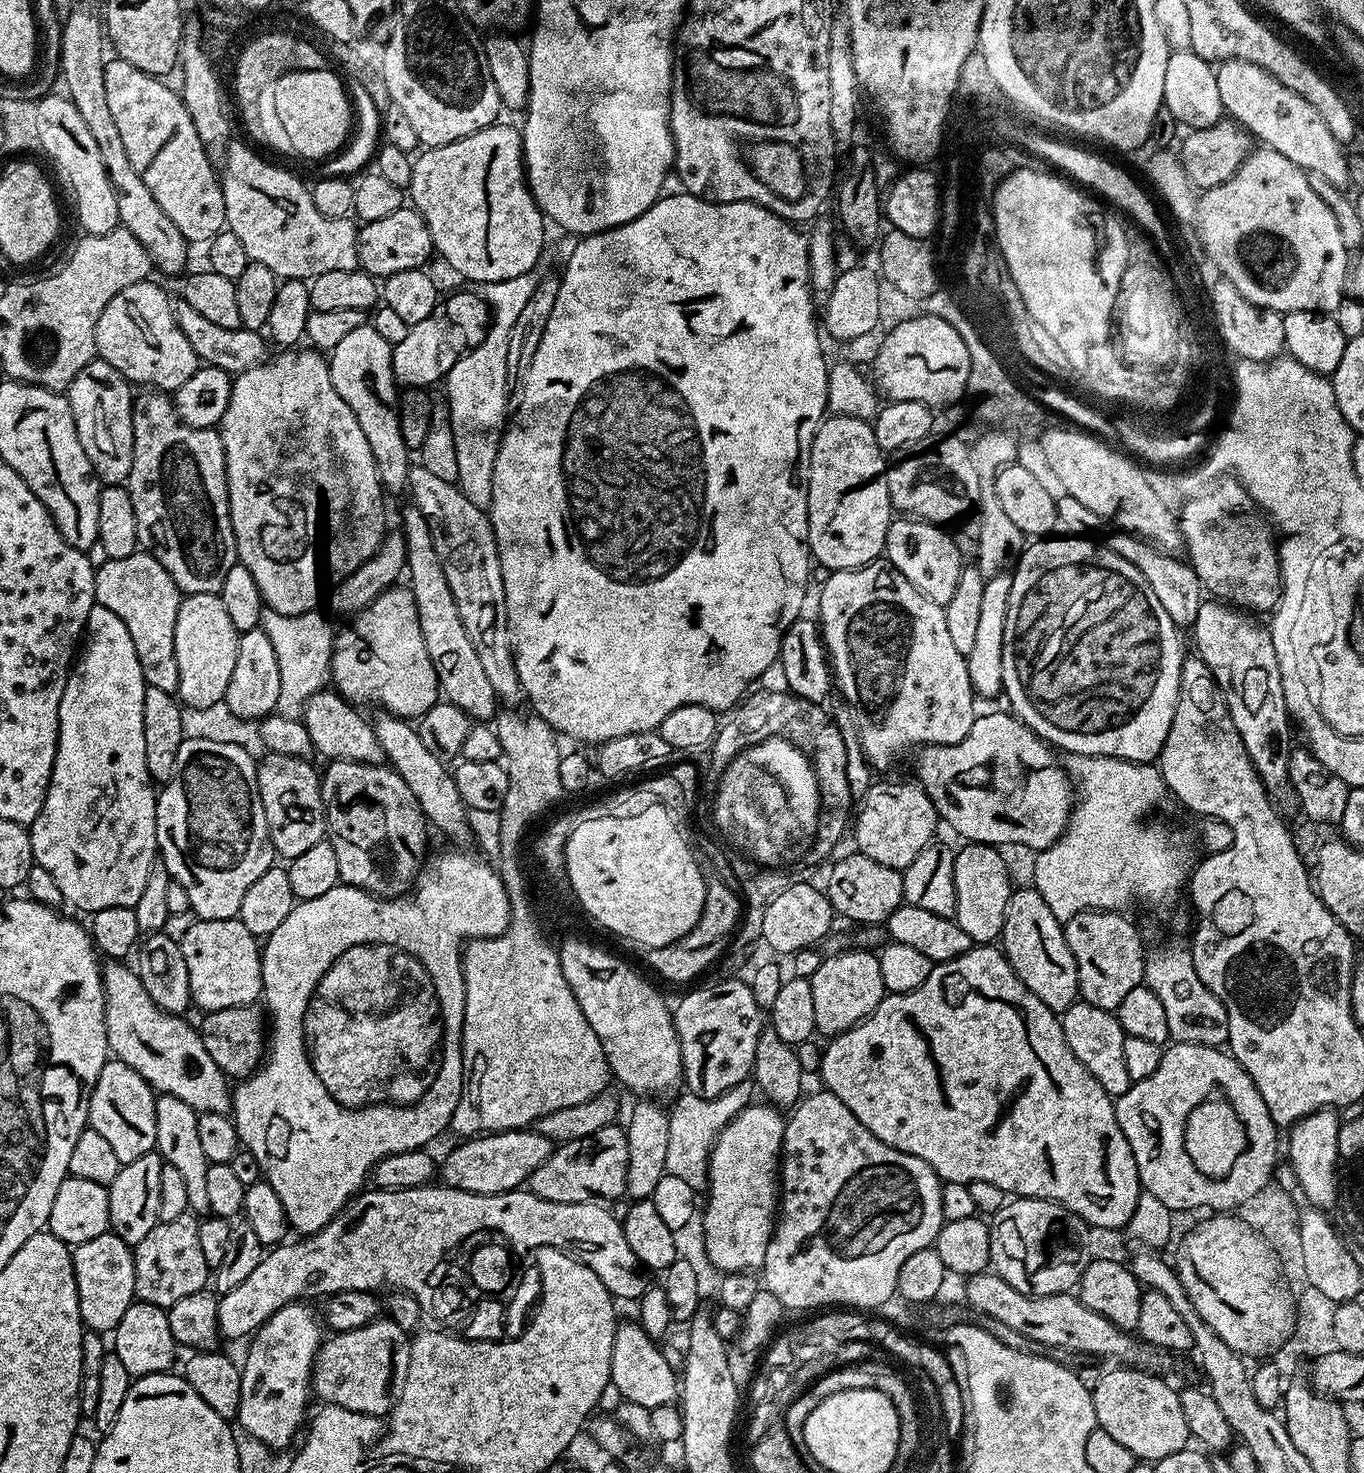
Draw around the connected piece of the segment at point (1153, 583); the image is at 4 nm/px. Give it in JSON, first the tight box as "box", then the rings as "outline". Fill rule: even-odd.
{"box":[1106,534,1202,629],"outline":[[[1116,534],[1106,540],[1106,547],[1114,554],[1126,558],[1126,562],[1134,565],[1144,575],[1146,582],[1150,582],[1150,590],[1154,590],[1158,602],[1166,609],[1166,614],[1175,622],[1177,629],[1191,629],[1198,617],[1198,608],[1202,601],[1202,585],[1190,563],[1172,554],[1165,554],[1156,545],[1147,540],[1139,539],[1131,534]]]}

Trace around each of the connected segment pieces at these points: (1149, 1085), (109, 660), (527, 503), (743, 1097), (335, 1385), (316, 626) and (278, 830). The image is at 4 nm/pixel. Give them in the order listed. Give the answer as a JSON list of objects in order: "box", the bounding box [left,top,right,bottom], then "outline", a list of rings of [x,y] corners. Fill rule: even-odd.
[{"box":[1115,1043,1278,1214],"outline":[[[1173,1043],[1165,1047],[1164,1057],[1158,1070],[1150,1074],[1150,1078],[1135,1081],[1126,1094],[1115,1097],[1116,1117],[1122,1134],[1126,1134],[1126,1142],[1130,1142],[1130,1150],[1134,1154],[1134,1162],[1138,1166],[1140,1186],[1158,1198],[1163,1205],[1171,1210],[1186,1210],[1187,1207],[1201,1206],[1201,1204],[1215,1205],[1221,1213],[1228,1214],[1242,1206],[1246,1198],[1253,1198],[1258,1190],[1262,1190],[1267,1183],[1274,1180],[1272,1171],[1276,1168],[1276,1132],[1278,1125],[1270,1118],[1270,1110],[1266,1110],[1266,1102],[1262,1102],[1262,1094],[1254,1086],[1250,1074],[1246,1074],[1243,1066],[1227,1051],[1220,1048],[1207,1048],[1201,1044]]]},{"box":[30,603,158,914],"outline":[[[95,603],[88,615],[86,625],[86,641],[88,645],[79,653],[74,667],[69,671],[66,690],[62,694],[62,702],[58,706],[58,722],[60,737],[56,743],[56,757],[52,767],[52,777],[48,783],[48,793],[42,802],[42,810],[38,818],[30,826],[32,833],[32,859],[50,873],[50,878],[62,890],[65,901],[85,914],[102,910],[106,906],[126,906],[135,908],[138,898],[142,898],[142,890],[146,886],[146,878],[150,878],[150,866],[158,858],[156,846],[156,797],[152,775],[146,766],[146,734],[142,734],[142,702],[144,701],[144,675],[142,666],[138,666],[138,654],[134,651],[134,638],[130,638],[130,630],[126,630],[126,622],[114,614],[114,610],[106,610],[106,606]]]},{"box":[490,194,830,746],"outline":[[[664,194],[664,195],[661,195],[661,197],[660,197],[660,199],[659,199],[659,200],[656,200],[656,201],[654,201],[654,203],[653,203],[653,204],[652,204],[652,205],[651,205],[651,206],[650,206],[650,210],[646,210],[646,211],[645,211],[645,212],[644,212],[644,213],[643,213],[643,214],[642,214],[642,215],[641,215],[641,216],[639,216],[639,217],[638,217],[638,218],[634,218],[634,219],[633,219],[633,220],[631,220],[631,221],[630,221],[630,222],[626,222],[626,223],[625,223],[625,224],[623,224],[623,225],[622,225],[622,226],[618,226],[618,227],[617,227],[617,228],[611,228],[611,229],[610,229],[610,230],[606,230],[606,231],[605,231],[605,232],[595,232],[595,233],[594,233],[594,235],[593,235],[593,236],[586,236],[586,237],[583,237],[583,238],[580,238],[580,239],[577,239],[577,240],[576,240],[576,241],[575,241],[575,243],[576,243],[576,249],[574,249],[574,250],[573,250],[573,252],[572,252],[572,253],[570,253],[570,254],[569,254],[569,256],[568,256],[568,265],[566,265],[566,266],[565,266],[565,268],[564,268],[564,272],[563,272],[563,271],[562,271],[562,275],[561,275],[561,276],[560,276],[560,289],[559,289],[559,290],[558,290],[558,298],[554,298],[554,310],[550,310],[550,322],[546,322],[546,330],[545,330],[545,331],[544,331],[544,333],[543,333],[543,334],[542,334],[542,342],[538,342],[538,350],[537,350],[537,351],[536,351],[536,353],[535,353],[535,354],[534,354],[534,362],[530,362],[530,370],[529,370],[529,371],[528,371],[528,373],[527,373],[527,374],[526,374],[526,382],[525,382],[525,383],[524,383],[524,392],[523,392],[523,393],[522,393],[522,394],[521,394],[521,395],[520,395],[520,396],[519,396],[519,398],[518,398],[518,403],[517,403],[517,404],[520,404],[520,405],[518,405],[518,406],[517,406],[517,408],[516,408],[516,417],[514,417],[514,418],[513,418],[513,420],[512,420],[512,417],[511,417],[511,420],[510,420],[510,423],[509,423],[509,424],[508,424],[508,425],[507,425],[507,427],[505,427],[505,428],[504,428],[504,429],[503,429],[503,432],[502,432],[502,435],[501,435],[501,438],[500,438],[500,450],[499,450],[499,452],[498,452],[498,458],[497,458],[497,459],[496,459],[496,462],[495,462],[495,464],[494,464],[494,486],[493,486],[493,487],[492,487],[492,507],[491,507],[491,509],[490,509],[490,517],[491,517],[491,521],[492,521],[492,526],[493,526],[493,534],[495,534],[495,536],[496,536],[496,542],[497,542],[497,552],[498,552],[498,554],[499,554],[499,555],[500,555],[500,562],[501,562],[501,574],[502,574],[502,585],[504,585],[504,586],[505,586],[505,602],[506,602],[506,614],[507,614],[507,615],[508,615],[508,626],[509,626],[509,636],[510,636],[510,638],[511,638],[511,639],[512,639],[512,652],[513,652],[513,658],[514,658],[514,660],[515,660],[515,662],[516,662],[516,668],[517,668],[517,672],[518,672],[518,678],[519,678],[519,679],[520,679],[520,682],[521,682],[521,689],[522,689],[522,690],[523,690],[523,691],[524,691],[524,695],[525,695],[525,697],[526,697],[526,700],[527,700],[527,703],[528,703],[528,704],[529,704],[529,702],[530,702],[530,703],[532,703],[532,708],[531,708],[531,711],[532,711],[532,712],[533,712],[533,713],[535,713],[535,715],[537,715],[537,716],[539,716],[539,717],[540,717],[540,719],[541,719],[541,720],[543,720],[543,721],[544,721],[544,723],[545,723],[545,724],[549,724],[549,726],[551,726],[551,727],[552,727],[552,728],[553,728],[553,730],[554,730],[554,731],[555,731],[555,732],[556,732],[556,733],[557,733],[557,734],[559,734],[559,735],[560,735],[560,736],[561,736],[561,737],[564,737],[564,736],[569,736],[569,738],[570,738],[570,739],[572,739],[572,740],[581,740],[581,742],[582,742],[582,743],[584,743],[584,744],[593,744],[593,746],[599,746],[599,745],[602,745],[602,744],[605,744],[605,743],[606,743],[606,741],[607,741],[607,740],[609,740],[609,739],[610,739],[610,738],[622,738],[622,734],[638,734],[638,733],[639,733],[639,732],[655,732],[655,731],[657,731],[657,729],[659,729],[659,727],[660,727],[660,724],[661,724],[661,722],[663,722],[663,720],[664,720],[664,719],[665,719],[665,718],[666,718],[666,714],[670,714],[670,713],[671,713],[671,712],[673,712],[673,710],[678,710],[678,706],[690,706],[690,705],[691,705],[691,704],[697,704],[697,705],[698,705],[698,706],[706,706],[706,707],[707,707],[707,708],[710,708],[710,709],[713,709],[713,710],[721,710],[721,709],[720,709],[720,708],[730,708],[730,709],[729,709],[729,710],[732,710],[732,709],[735,709],[735,708],[736,708],[736,707],[737,707],[737,705],[739,705],[739,704],[740,704],[740,703],[741,703],[741,700],[742,700],[742,697],[743,697],[743,696],[744,696],[744,695],[745,695],[745,693],[747,693],[747,692],[748,692],[748,691],[749,691],[749,689],[751,689],[751,688],[752,688],[752,687],[750,687],[750,686],[751,686],[751,684],[753,684],[753,685],[755,685],[755,684],[756,684],[756,683],[757,683],[757,681],[759,681],[759,679],[760,679],[760,675],[761,675],[761,674],[762,674],[762,670],[766,670],[766,666],[770,666],[770,665],[771,665],[771,664],[775,664],[775,663],[777,663],[777,661],[779,661],[779,659],[780,659],[780,647],[781,647],[781,646],[782,646],[782,638],[783,638],[783,635],[784,635],[784,634],[786,634],[786,632],[787,632],[787,628],[788,628],[788,627],[789,627],[789,626],[790,626],[790,625],[791,625],[791,624],[792,624],[792,623],[794,623],[794,622],[795,622],[795,621],[796,621],[796,620],[799,620],[799,619],[800,619],[800,618],[801,618],[801,616],[802,616],[802,613],[803,613],[803,612],[804,612],[804,611],[805,611],[805,610],[803,610],[803,608],[804,608],[804,595],[806,595],[806,594],[807,594],[807,592],[808,592],[808,564],[809,564],[809,565],[810,565],[810,553],[809,553],[809,550],[808,550],[808,475],[809,475],[809,474],[810,474],[810,450],[811,450],[811,449],[812,449],[812,443],[813,443],[813,442],[814,442],[814,438],[815,438],[815,437],[816,437],[816,431],[817,431],[817,430],[818,430],[818,429],[819,429],[819,428],[820,428],[820,421],[821,421],[821,420],[823,420],[823,419],[825,419],[825,416],[826,416],[826,409],[827,409],[827,406],[828,406],[828,374],[829,374],[829,371],[830,371],[830,364],[827,364],[827,362],[826,362],[826,361],[824,361],[824,348],[823,348],[823,346],[822,346],[822,345],[820,345],[820,332],[821,332],[821,329],[820,329],[820,328],[819,328],[819,327],[818,327],[818,308],[815,308],[815,306],[816,306],[816,307],[817,307],[817,305],[816,305],[816,304],[815,304],[815,303],[814,303],[814,297],[813,297],[813,294],[812,294],[812,285],[811,285],[811,284],[809,284],[809,282],[808,282],[808,242],[807,242],[807,239],[806,239],[806,236],[805,236],[805,233],[803,233],[803,234],[802,234],[802,233],[800,233],[800,232],[799,232],[799,230],[798,230],[798,229],[796,229],[796,228],[799,228],[799,227],[796,227],[796,226],[793,226],[793,225],[792,225],[792,224],[791,224],[791,223],[789,223],[789,221],[787,221],[787,220],[783,220],[783,218],[781,218],[781,216],[776,216],[776,215],[775,215],[775,214],[774,214],[774,213],[772,213],[772,212],[771,212],[771,211],[770,211],[770,210],[766,210],[766,209],[765,209],[765,208],[763,208],[763,207],[762,207],[762,206],[754,206],[754,205],[753,205],[753,204],[751,204],[751,203],[750,203],[750,202],[730,202],[730,203],[729,203],[729,204],[715,204],[715,203],[714,203],[714,202],[710,202],[710,201],[709,201],[709,200],[703,200],[703,199],[702,199],[702,198],[698,198],[698,197],[697,197],[697,196],[689,196],[689,195],[687,195],[687,194],[679,194],[679,195],[680,195],[680,196],[668,196],[668,195],[669,195],[669,194]]]},{"box":[666,1078,755,1192],"outline":[[[749,1078],[716,1099],[702,1099],[689,1092],[681,1093],[669,1113],[666,1174],[689,1183],[690,1188],[697,1192],[705,1191],[708,1186],[708,1162],[717,1137],[733,1117],[751,1104],[755,1092],[755,1081]]]},{"box":[311,1318,405,1417],"outline":[[[378,1318],[358,1330],[346,1330],[328,1337],[316,1351],[312,1362],[311,1391],[320,1404],[342,1406],[346,1410],[361,1412],[367,1416],[387,1417],[394,1396],[388,1387],[392,1384],[392,1351],[400,1339],[405,1339],[402,1331],[390,1318]]]},{"box":[260,610,334,717],"outline":[[[271,610],[260,613],[260,628],[270,638],[278,660],[281,689],[275,711],[281,716],[299,717],[304,704],[316,692],[325,691],[332,674],[334,631],[320,610],[303,612],[297,616],[283,616]]]},{"box":[256,752,326,862],"outline":[[[273,752],[260,760],[256,769],[258,790],[275,855],[285,856],[288,862],[298,854],[306,854],[310,846],[326,836],[326,805],[320,794],[321,777],[308,763],[307,759],[298,756]]]}]

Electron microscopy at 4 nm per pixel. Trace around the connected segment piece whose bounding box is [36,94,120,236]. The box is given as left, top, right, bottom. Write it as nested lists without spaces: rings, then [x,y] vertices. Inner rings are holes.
[[[47,94],[36,100],[38,108],[38,142],[39,151],[45,152],[56,163],[56,168],[68,179],[68,188],[72,191],[72,200],[76,203],[76,220],[84,227],[83,231],[89,236],[106,234],[120,224],[118,218],[118,198],[114,194],[114,186],[110,186],[110,178],[106,174],[106,166],[102,166],[102,154],[98,154],[98,142],[90,135],[82,114],[72,105],[67,95]]]

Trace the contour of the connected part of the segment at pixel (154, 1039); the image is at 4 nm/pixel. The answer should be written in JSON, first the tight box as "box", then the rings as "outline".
{"box":[102,962,232,1114],"outline":[[[108,962],[102,968],[104,984],[104,1021],[106,1022],[106,1038],[111,1055],[115,1059],[126,1062],[130,1070],[134,1070],[157,1093],[174,1098],[182,1098],[186,1106],[193,1108],[197,1114],[201,1112],[227,1113],[232,1107],[232,1092],[229,1077],[215,1065],[209,1051],[202,1044],[202,1038],[195,1027],[184,1021],[185,1017],[162,1011],[150,998],[146,986],[142,986],[139,975],[127,968],[124,962]]]}

